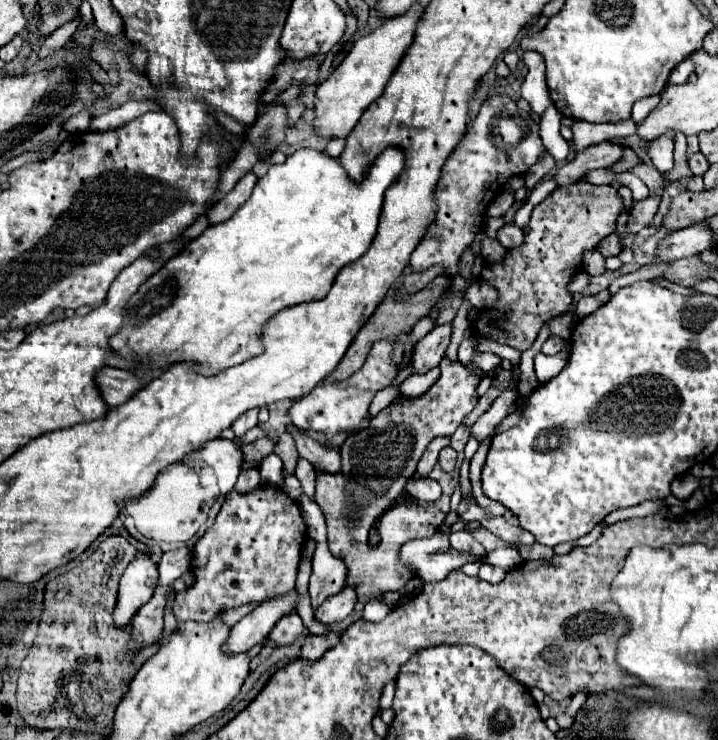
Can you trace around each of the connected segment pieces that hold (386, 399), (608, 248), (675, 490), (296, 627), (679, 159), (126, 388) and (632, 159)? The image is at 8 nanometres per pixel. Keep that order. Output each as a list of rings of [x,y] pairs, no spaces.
[[[388,386],[388,388],[384,388],[384,390],[380,390],[380,392],[376,394],[376,398],[372,400],[372,404],[370,404],[370,418],[364,420],[364,424],[362,424],[358,430],[364,430],[364,428],[370,424],[370,420],[372,420],[380,410],[384,410],[384,408],[392,402],[392,398],[394,398],[396,394],[400,394],[400,386],[398,386],[398,388]]]
[[[612,232],[608,238],[604,238],[604,242],[600,242],[596,246],[596,250],[600,252],[605,258],[616,256],[620,254],[620,234],[618,232]]]
[[[690,474],[680,476],[680,478],[676,478],[676,480],[672,482],[672,494],[674,494],[676,498],[680,498],[680,500],[686,500],[686,498],[699,487],[699,481],[698,478]]]
[[[288,612],[286,616],[282,616],[276,626],[272,628],[272,632],[268,634],[270,642],[276,644],[292,644],[296,638],[300,638],[304,634],[304,624],[302,618],[298,616],[298,612]]]
[[[676,132],[674,142],[676,142],[676,148],[674,148],[674,168],[670,172],[662,174],[664,182],[678,182],[680,178],[694,176],[690,166],[688,166],[688,162],[686,162],[686,136]]]
[[[104,366],[96,372],[96,386],[108,406],[118,406],[138,392],[140,380],[128,370]]]
[[[626,148],[626,150],[624,150],[624,154],[622,154],[622,158],[620,158],[618,162],[614,162],[614,164],[612,164],[610,168],[606,168],[606,170],[620,174],[620,172],[628,172],[628,170],[630,170],[630,168],[634,168],[636,164],[640,164],[638,154],[636,154],[632,148]]]

